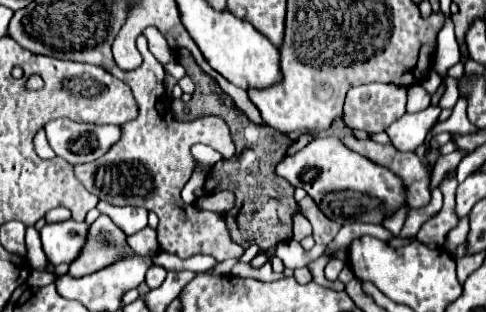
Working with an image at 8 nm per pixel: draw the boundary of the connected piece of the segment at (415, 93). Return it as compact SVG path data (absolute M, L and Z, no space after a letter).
M415 84L407 90L407 113L414 113L426 109L431 104L431 95L421 84Z

